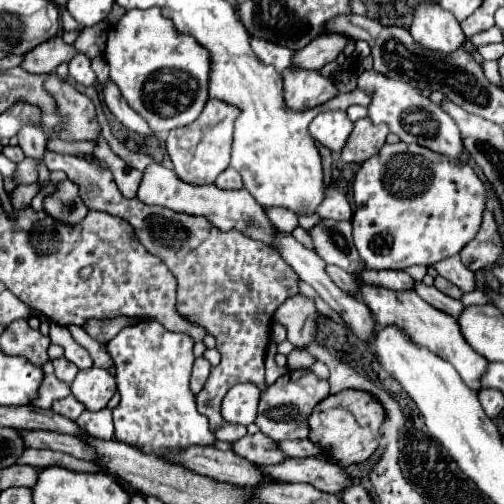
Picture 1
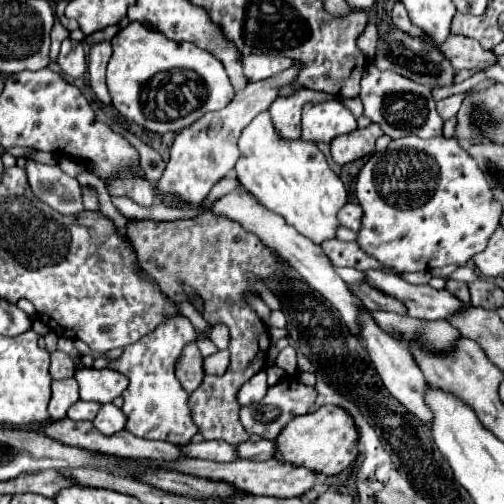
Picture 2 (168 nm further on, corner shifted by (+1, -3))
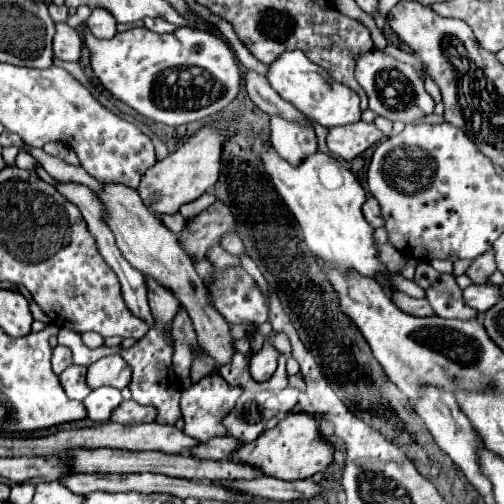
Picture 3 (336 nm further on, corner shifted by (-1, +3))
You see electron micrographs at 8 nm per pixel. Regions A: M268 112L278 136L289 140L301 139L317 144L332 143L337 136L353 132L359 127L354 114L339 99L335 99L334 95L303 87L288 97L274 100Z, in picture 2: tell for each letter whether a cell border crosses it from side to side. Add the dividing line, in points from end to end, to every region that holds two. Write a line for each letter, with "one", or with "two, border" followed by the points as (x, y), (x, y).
A: two, border (334, 99), (308, 102), (302, 108), (300, 118), (301, 138)

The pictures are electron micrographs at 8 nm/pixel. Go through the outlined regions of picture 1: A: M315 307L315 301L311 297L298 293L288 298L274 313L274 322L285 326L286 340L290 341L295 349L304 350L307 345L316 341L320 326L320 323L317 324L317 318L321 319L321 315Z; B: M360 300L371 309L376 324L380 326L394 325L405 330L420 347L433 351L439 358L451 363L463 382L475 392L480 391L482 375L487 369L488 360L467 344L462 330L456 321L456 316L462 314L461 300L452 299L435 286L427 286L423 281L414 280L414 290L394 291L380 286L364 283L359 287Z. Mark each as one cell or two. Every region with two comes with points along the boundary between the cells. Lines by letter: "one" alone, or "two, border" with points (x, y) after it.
A: one
B: two, border (414, 289), (426, 302), (455, 317)

